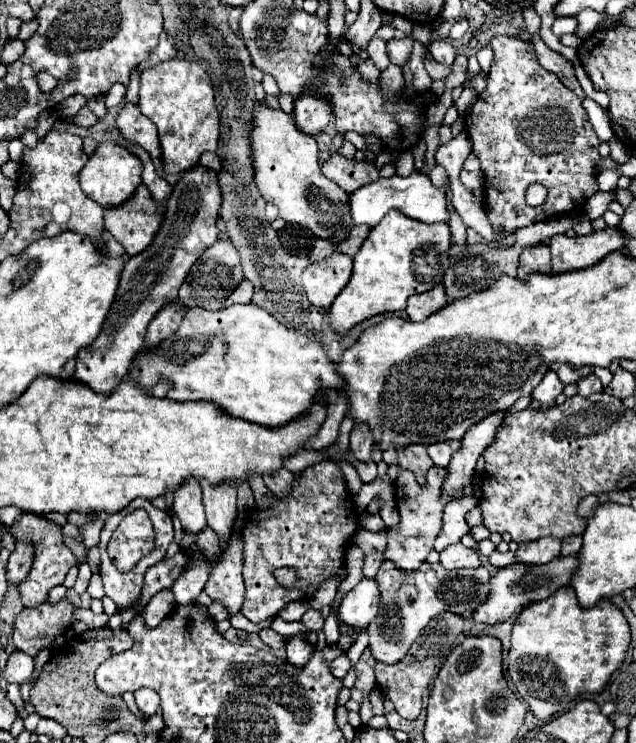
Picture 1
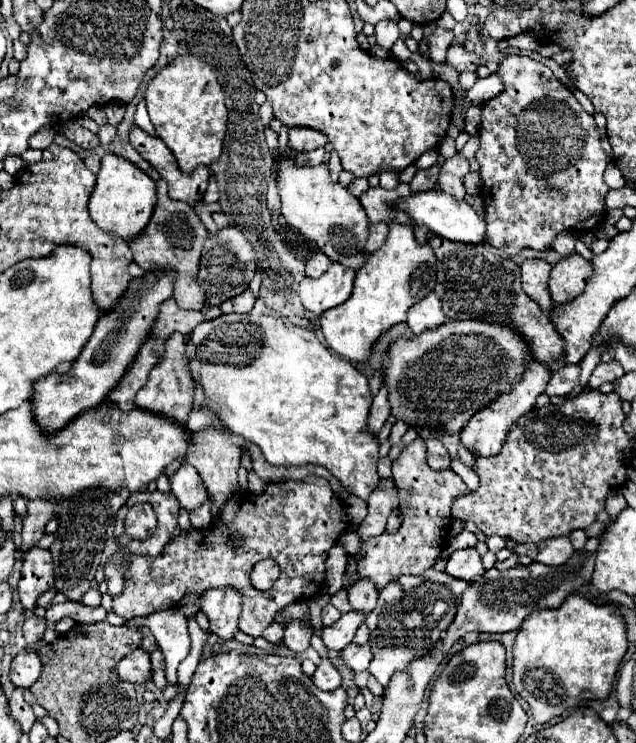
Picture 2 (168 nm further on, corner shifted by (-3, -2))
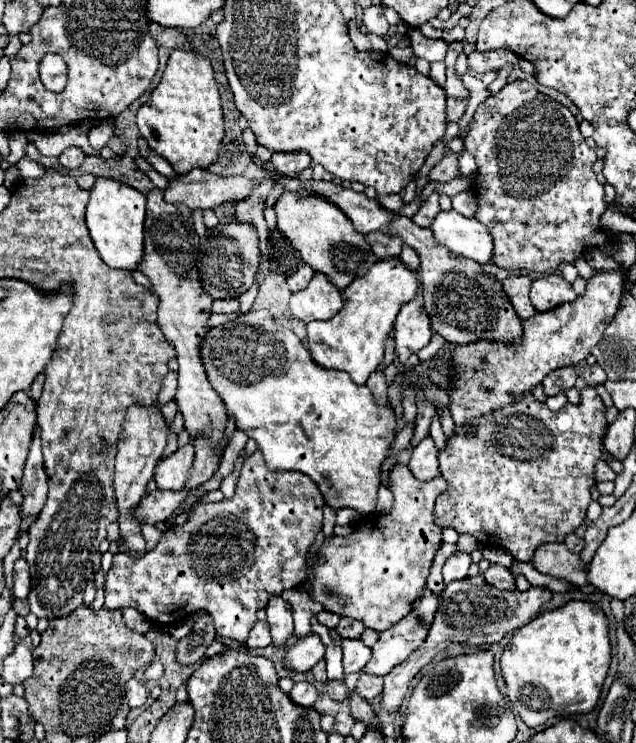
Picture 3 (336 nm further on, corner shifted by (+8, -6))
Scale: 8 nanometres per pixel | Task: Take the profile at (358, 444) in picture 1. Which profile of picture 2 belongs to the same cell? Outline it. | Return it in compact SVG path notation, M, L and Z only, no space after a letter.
M381 386L379 394L373 398L373 404L371 404L371 410L369 410L369 418L367 418L367 430L371 434L377 434L383 424L387 422L389 418L389 402L387 402L387 390L385 386Z

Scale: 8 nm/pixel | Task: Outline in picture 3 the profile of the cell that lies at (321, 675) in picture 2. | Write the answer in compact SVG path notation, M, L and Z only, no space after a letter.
M298 682L298 684L294 684L294 688L290 690L288 696L292 698L294 704L304 706L304 708L312 708L314 702L316 702L316 698L318 698L318 692L316 692L316 688L312 684Z

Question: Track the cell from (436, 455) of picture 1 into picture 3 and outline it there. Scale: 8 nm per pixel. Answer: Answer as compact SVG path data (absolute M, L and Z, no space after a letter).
M426 436L412 450L412 458L410 458L408 468L418 480L432 480L440 474L440 470L438 470L438 448L434 446L434 440L430 436Z

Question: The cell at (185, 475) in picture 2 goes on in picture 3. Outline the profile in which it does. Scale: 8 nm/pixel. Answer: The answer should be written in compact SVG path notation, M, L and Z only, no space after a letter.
M186 444L182 448L178 448L174 454L166 456L156 466L156 472L154 472L156 486L160 490L182 490L188 480L188 472L192 468L192 460L194 460L192 444Z

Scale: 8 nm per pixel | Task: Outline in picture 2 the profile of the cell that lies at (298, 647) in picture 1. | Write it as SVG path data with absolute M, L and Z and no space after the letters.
M293 620L293 622L289 622L289 624L285 626L283 642L285 642L285 646L287 646L291 652L299 654L299 652L303 652L303 650L309 648L309 638L311 638L311 634L313 634L313 630L311 630L307 624L303 624L301 620Z

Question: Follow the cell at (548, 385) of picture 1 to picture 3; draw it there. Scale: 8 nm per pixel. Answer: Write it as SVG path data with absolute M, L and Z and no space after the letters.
M572 366L558 368L544 378L544 382L542 382L544 384L544 394L554 396L558 392L566 392L568 388L574 386L574 382L576 382L576 370Z

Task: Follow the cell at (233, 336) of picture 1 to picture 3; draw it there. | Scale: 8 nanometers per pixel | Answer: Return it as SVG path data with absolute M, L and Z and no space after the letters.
M252 310L248 314L242 314L238 318L238 324L224 324L224 326L212 328L212 332L208 332L208 336L202 344L202 362L204 362L204 368L208 372L208 380L210 380L212 388L222 396L226 410L230 414L234 414L236 426L240 430L244 430L250 438L256 440L258 448L262 450L262 454L266 458L266 466L272 472L276 472L276 470L296 470L296 472L310 476L314 480L314 484L320 488L324 504L334 508L334 510L352 508L360 514L372 514L374 512L376 500L378 500L378 488L380 488L380 468L382 468L382 462L390 456L390 448L392 448L392 442L396 438L396 416L394 416L394 410L390 406L380 406L380 404L374 402L374 396L372 396L368 386L354 384L352 378L348 374L340 372L340 370L326 370L326 368L320 368L318 364L314 364L310 352L304 348L300 338L292 330L280 326L266 310L258 310L258 312Z

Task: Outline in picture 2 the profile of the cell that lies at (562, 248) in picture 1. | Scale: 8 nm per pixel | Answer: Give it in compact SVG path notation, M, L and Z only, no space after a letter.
M577 252L561 258L553 266L553 272L549 278L549 290L551 290L553 302L557 302L557 304L571 302L575 296L579 296L583 292L583 288L593 272L595 272L593 262L585 260Z

